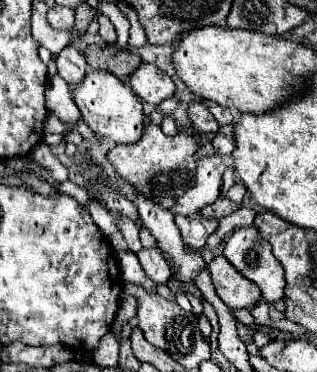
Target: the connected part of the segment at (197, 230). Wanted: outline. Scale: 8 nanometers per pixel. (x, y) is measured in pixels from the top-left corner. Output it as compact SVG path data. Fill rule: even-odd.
M193 213L193 217L177 217L175 215L175 225L179 227L181 237L189 247L201 249L205 245L207 237L217 229L219 221L205 219L201 213Z

